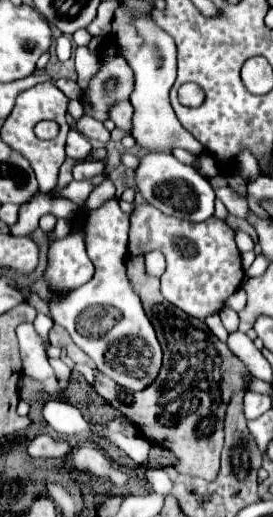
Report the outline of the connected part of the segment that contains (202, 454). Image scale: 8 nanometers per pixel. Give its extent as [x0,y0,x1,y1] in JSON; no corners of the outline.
[94,257,248,481]

